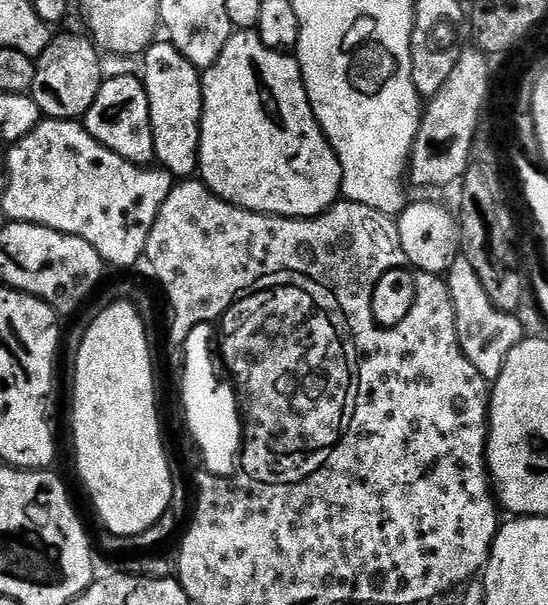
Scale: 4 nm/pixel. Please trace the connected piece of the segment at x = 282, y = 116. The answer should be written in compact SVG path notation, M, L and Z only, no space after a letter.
M255 30L235 31L211 67L202 72L203 124L199 142L201 182L217 197L246 211L312 219L340 202L343 174L337 153L311 108L299 61L294 54L274 51Z

